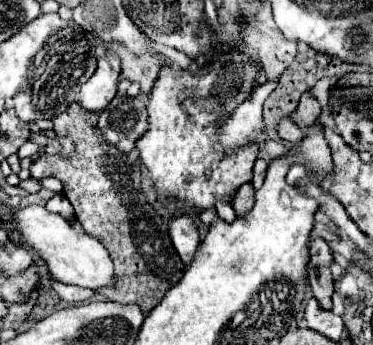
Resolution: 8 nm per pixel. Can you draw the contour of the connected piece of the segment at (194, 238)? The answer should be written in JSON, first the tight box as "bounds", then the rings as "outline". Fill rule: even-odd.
{"bounds":[169,216,199,266],"outline":[[[179,216],[177,220],[173,220],[169,224],[169,236],[173,240],[173,246],[179,254],[179,258],[183,260],[185,266],[189,266],[195,260],[195,254],[199,250],[199,232],[193,224],[193,220],[189,220],[189,216]]]}

